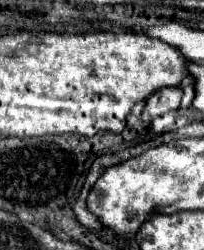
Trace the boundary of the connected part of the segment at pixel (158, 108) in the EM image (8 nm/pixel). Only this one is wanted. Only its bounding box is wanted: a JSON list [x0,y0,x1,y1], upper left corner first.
[147,87,183,117]

